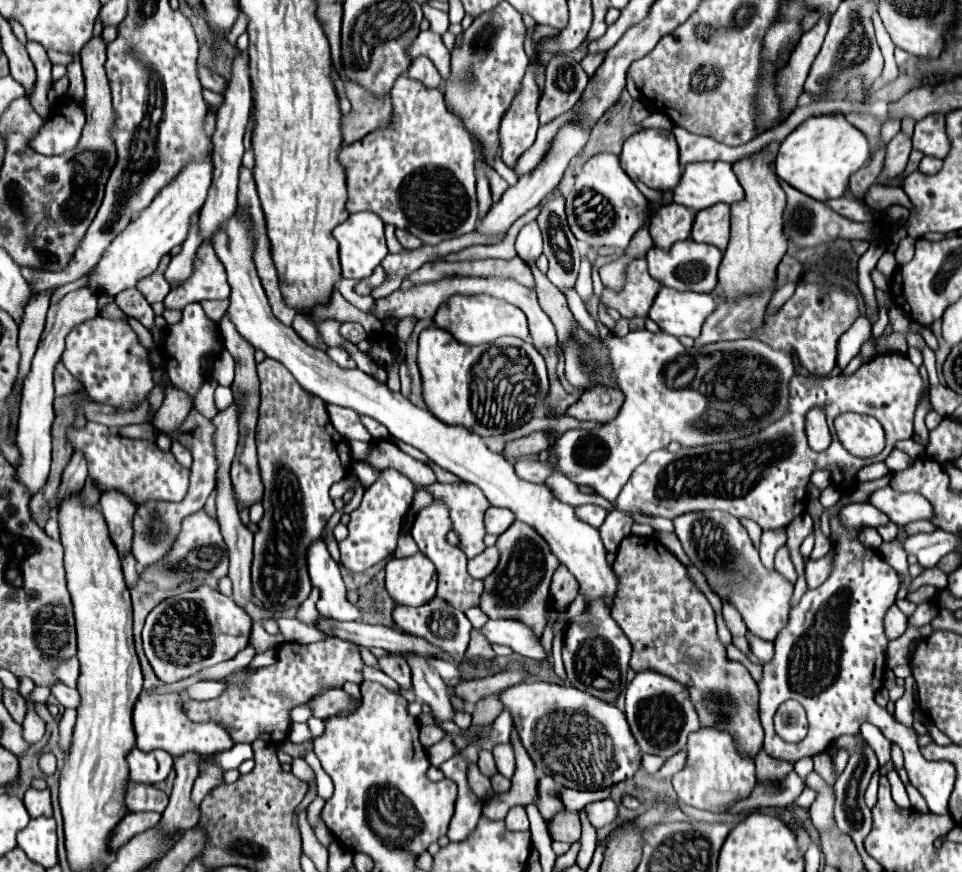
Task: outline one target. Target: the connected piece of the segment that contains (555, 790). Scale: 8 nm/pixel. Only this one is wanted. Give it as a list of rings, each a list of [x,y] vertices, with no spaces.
[[[549,776],[539,780],[539,788],[537,788],[539,800],[535,806],[539,808],[539,812],[545,820],[551,820],[557,812],[561,812],[561,808],[565,808],[561,802],[561,790],[563,788],[559,784],[555,784],[555,780],[551,780]]]

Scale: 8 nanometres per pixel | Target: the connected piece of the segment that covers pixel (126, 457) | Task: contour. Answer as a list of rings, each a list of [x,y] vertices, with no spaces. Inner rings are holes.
[[[87,422],[83,428],[69,428],[69,442],[73,450],[85,452],[89,478],[103,492],[121,490],[133,504],[143,504],[149,500],[181,502],[189,488],[189,470],[183,468],[171,452],[163,452],[151,440],[133,440],[119,434],[111,434],[107,426],[97,422]]]

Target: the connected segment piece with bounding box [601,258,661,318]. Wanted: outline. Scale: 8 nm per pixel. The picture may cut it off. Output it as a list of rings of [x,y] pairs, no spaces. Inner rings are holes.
[[[643,258],[633,260],[633,264],[629,264],[629,272],[625,274],[625,288],[621,292],[605,288],[601,294],[601,302],[607,308],[615,308],[623,318],[645,318],[661,284],[657,284],[657,280],[649,276],[647,262]]]

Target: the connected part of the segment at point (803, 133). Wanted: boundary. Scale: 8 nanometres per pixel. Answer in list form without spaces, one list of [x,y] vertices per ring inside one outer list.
[[[841,112],[813,116],[799,124],[779,146],[775,158],[775,174],[779,180],[801,190],[815,200],[841,198],[847,192],[849,176],[865,166],[869,160],[869,144],[865,134],[851,126]]]

